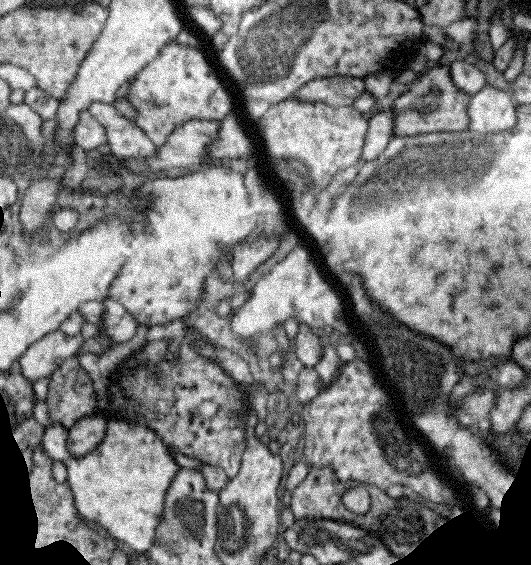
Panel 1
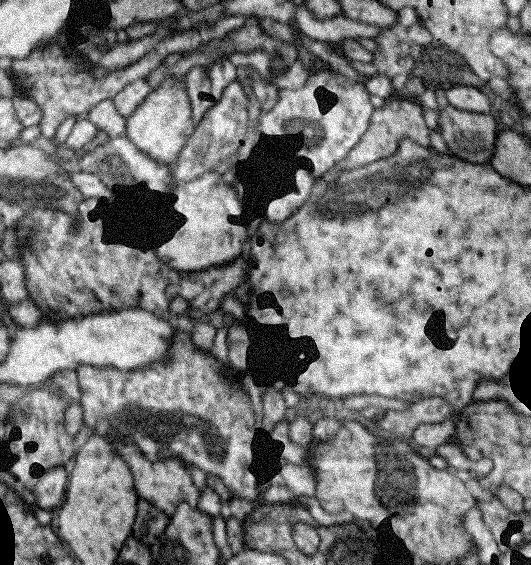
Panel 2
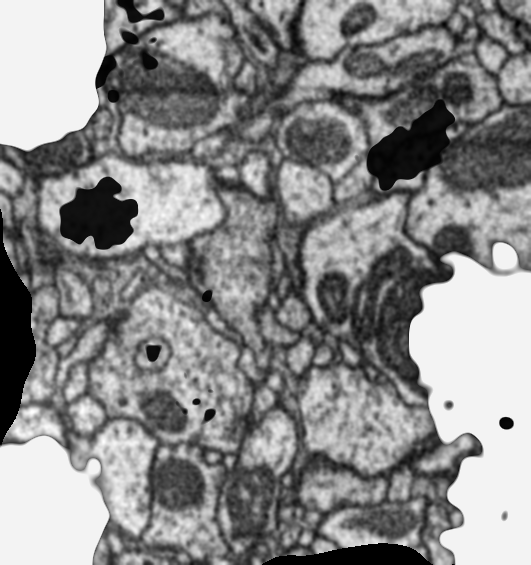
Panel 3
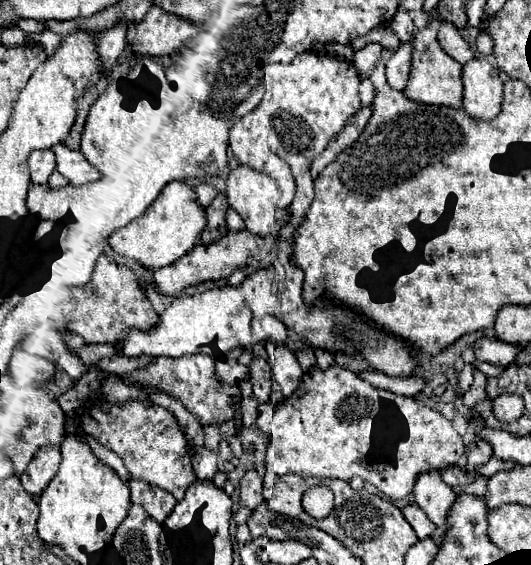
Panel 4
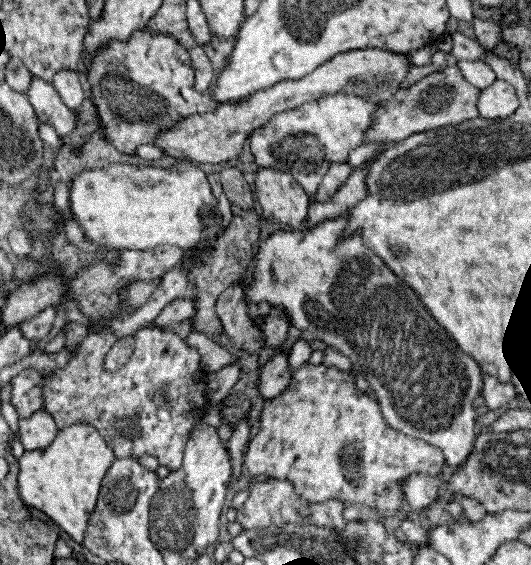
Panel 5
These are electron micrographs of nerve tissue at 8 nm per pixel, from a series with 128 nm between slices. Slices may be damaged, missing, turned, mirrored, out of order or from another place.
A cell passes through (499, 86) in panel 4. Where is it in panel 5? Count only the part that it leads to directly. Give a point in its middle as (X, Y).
(498, 102)

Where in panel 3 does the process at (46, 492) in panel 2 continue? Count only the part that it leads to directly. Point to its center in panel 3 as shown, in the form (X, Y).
(87, 414)

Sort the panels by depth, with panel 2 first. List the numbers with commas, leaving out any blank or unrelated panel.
2, 4, 1, 5, 3

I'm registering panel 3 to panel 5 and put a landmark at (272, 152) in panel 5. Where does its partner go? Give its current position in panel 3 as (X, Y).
(303, 141)

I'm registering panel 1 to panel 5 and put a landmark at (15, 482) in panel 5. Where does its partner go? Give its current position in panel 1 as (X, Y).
(62, 491)

